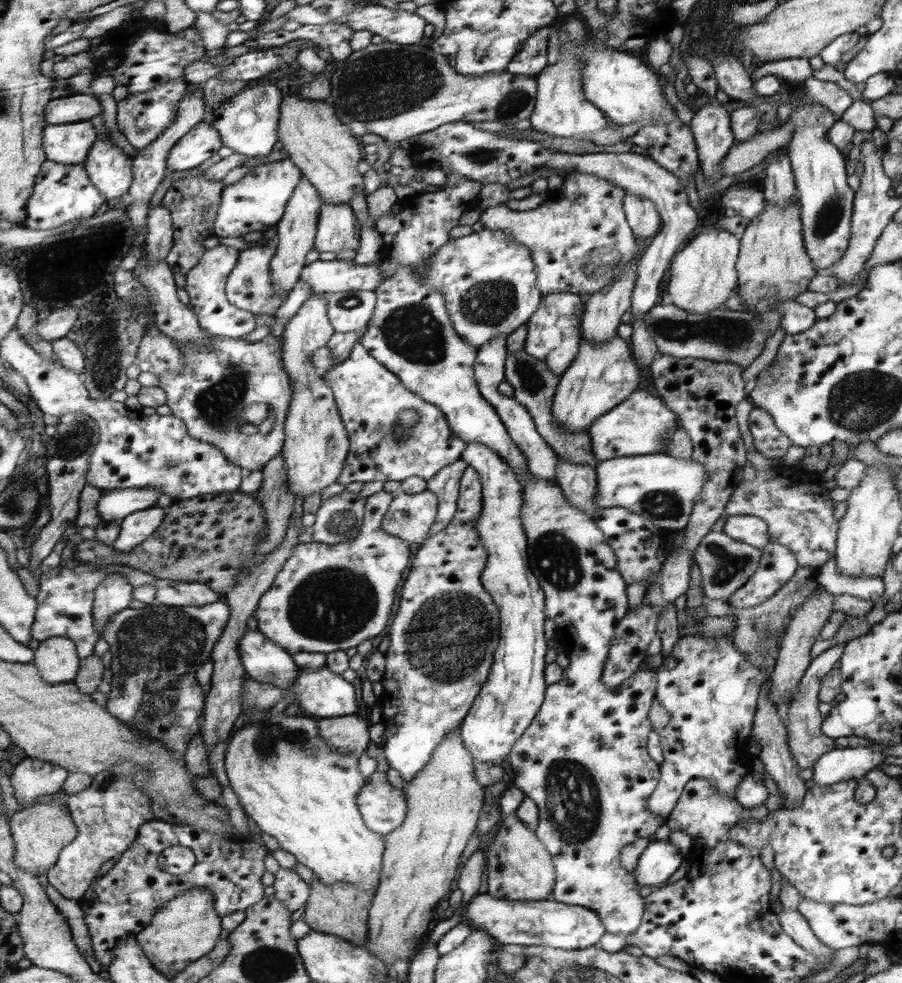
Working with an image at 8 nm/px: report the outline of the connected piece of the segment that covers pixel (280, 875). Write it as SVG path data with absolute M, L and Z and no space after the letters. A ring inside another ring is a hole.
M279 869L272 875L270 885L276 890L274 896L281 900L292 913L304 907L309 900L311 886L294 869Z

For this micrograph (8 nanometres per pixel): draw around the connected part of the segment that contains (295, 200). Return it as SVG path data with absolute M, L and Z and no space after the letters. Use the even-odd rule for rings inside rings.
M302 176L300 184L294 188L294 194L286 206L285 215L276 224L278 244L272 261L273 290L279 297L288 296L301 279L301 272L306 266L306 255L314 247L316 228L320 213L320 197L317 189Z

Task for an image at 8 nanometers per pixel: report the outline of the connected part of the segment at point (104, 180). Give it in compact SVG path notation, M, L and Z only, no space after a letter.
M102 132L83 164L92 185L107 202L129 192L133 160Z

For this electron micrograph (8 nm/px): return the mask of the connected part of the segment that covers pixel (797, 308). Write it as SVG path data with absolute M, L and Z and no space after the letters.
M785 300L781 303L776 304L774 310L780 312L780 327L784 328L786 335L808 330L816 324L814 309L802 306L795 300Z

